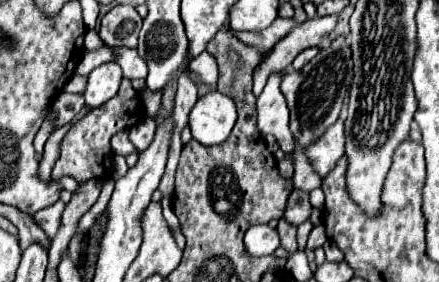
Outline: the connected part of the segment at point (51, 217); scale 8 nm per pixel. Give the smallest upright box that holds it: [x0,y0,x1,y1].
[33,200,65,238]

